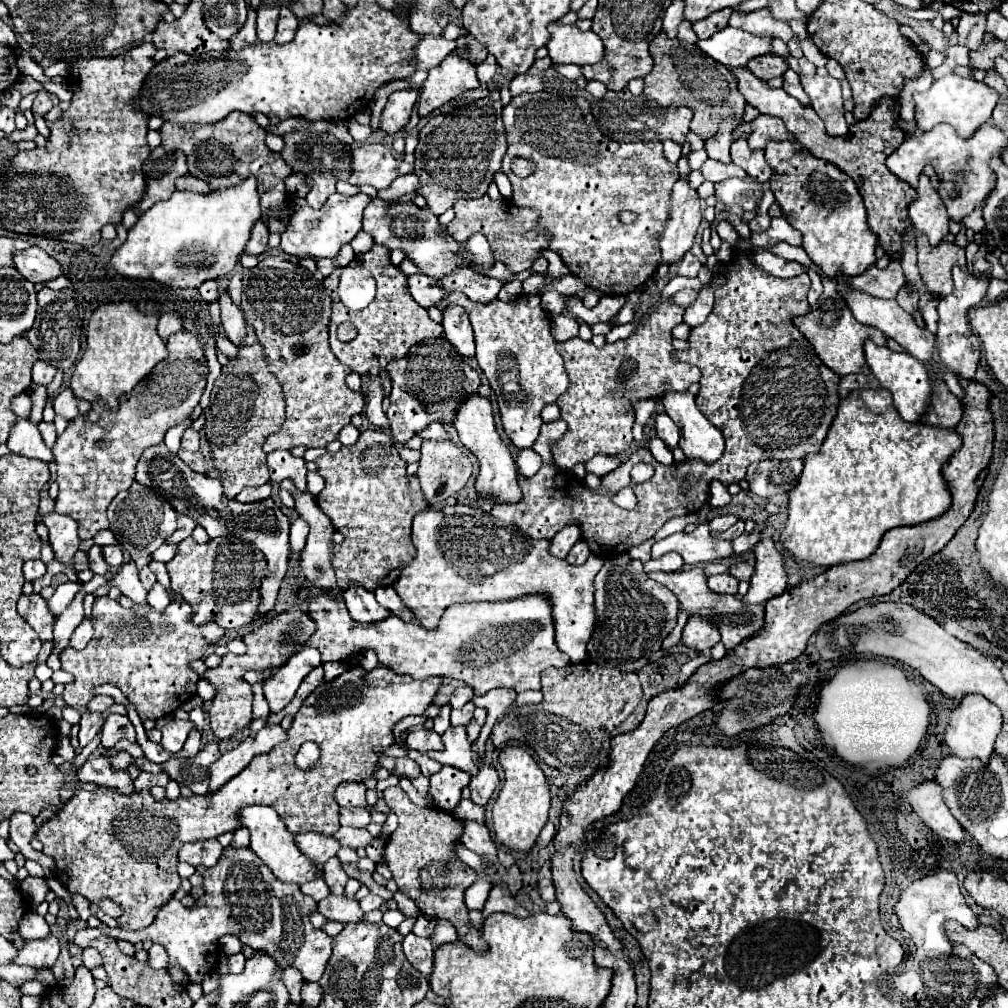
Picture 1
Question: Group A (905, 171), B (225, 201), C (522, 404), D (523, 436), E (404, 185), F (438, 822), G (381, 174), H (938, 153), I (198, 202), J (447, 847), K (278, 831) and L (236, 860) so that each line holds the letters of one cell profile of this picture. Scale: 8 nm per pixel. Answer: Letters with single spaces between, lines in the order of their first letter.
A H
B I
C D
E
F J
G
K
L

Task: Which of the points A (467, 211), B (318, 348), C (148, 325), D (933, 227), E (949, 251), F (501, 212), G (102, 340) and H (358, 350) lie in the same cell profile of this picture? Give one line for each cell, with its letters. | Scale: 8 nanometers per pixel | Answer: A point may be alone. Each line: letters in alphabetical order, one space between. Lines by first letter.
A F
B
C G
D
E
H

